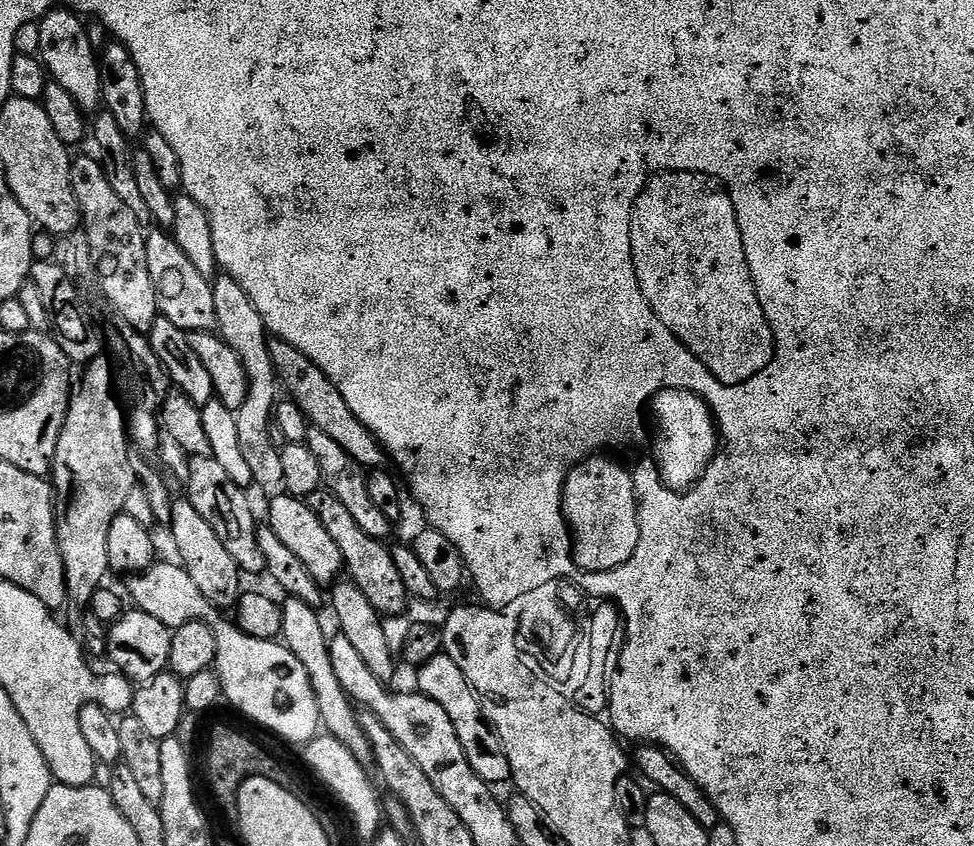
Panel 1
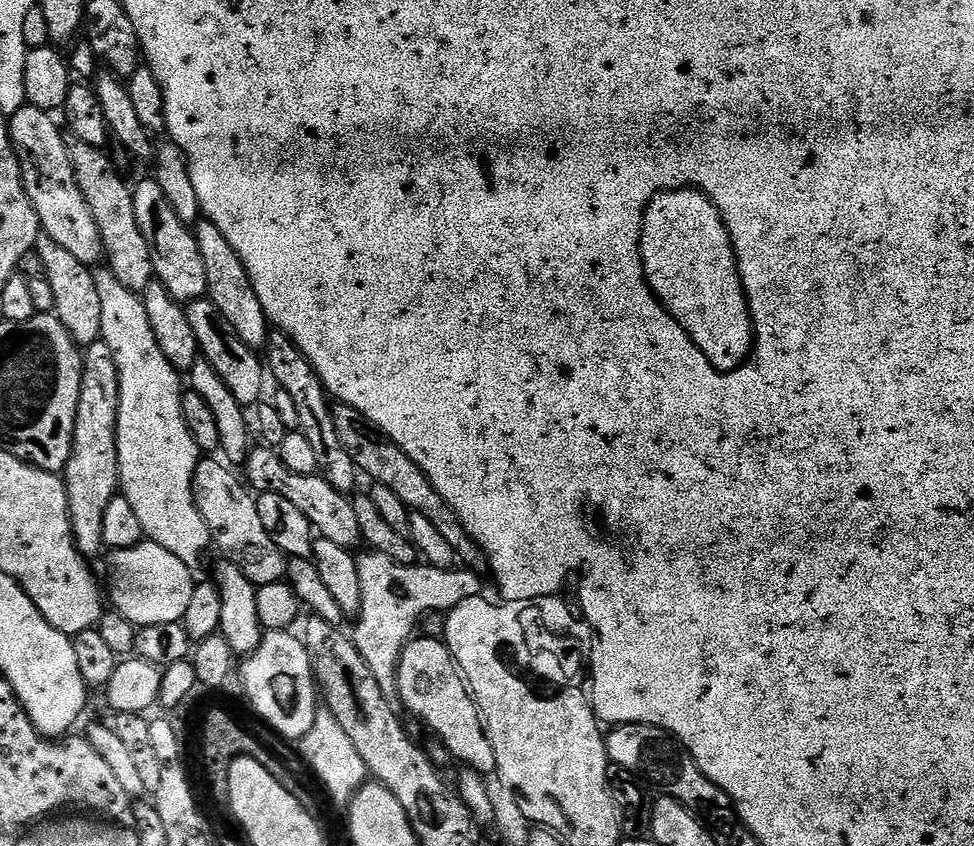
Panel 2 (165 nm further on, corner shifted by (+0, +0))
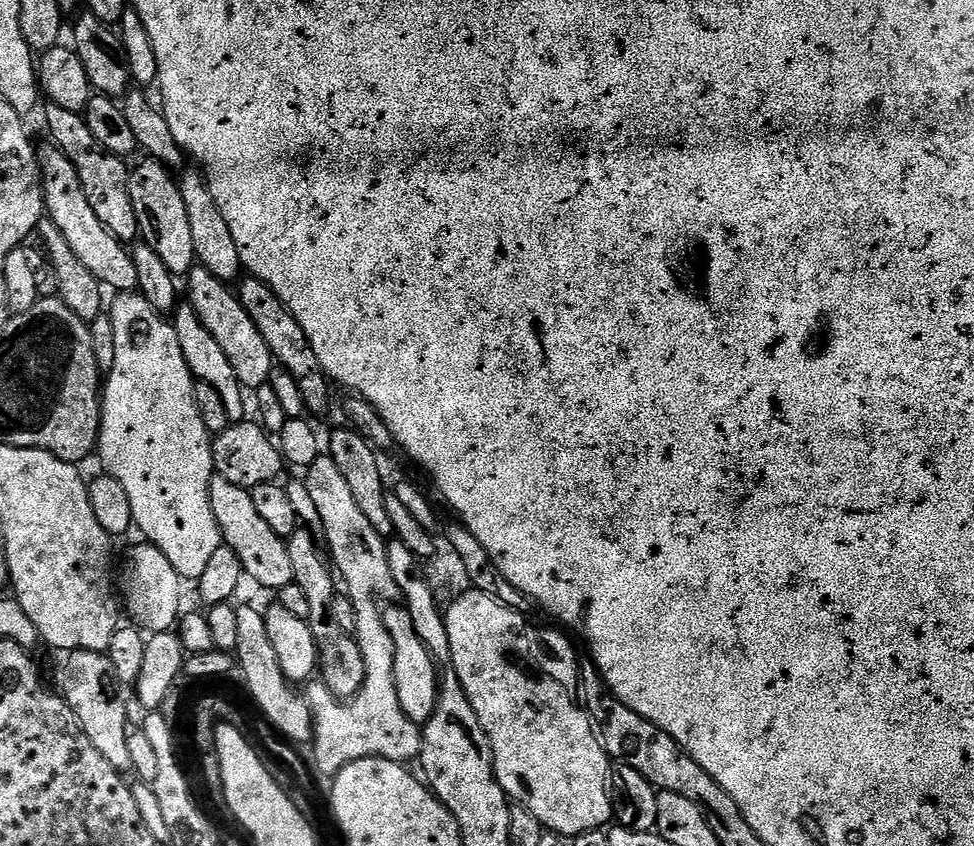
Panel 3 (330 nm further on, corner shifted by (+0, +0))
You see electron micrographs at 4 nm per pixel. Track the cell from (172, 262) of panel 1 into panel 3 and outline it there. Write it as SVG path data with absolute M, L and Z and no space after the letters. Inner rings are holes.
M144 158L141 161L137 168L133 167L128 173L128 193L130 194L130 202L134 206L134 218L138 218L140 236L143 243L150 245L154 254L158 254L158 258L162 258L166 270L170 270L177 278L187 277L197 263L197 259L194 238L190 235L190 218L186 218L186 202L182 202L177 177L172 177L173 173L156 160Z

